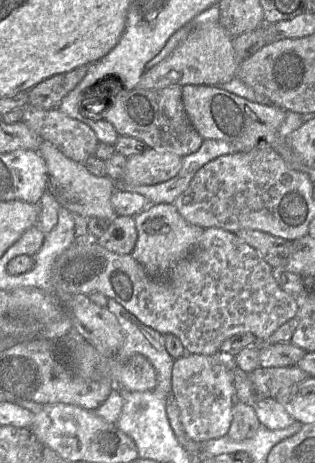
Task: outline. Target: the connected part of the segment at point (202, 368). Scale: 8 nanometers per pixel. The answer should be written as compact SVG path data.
M185 354L174 359L172 393L179 407L181 423L188 436L199 443L225 436L236 403L234 373L218 356Z

